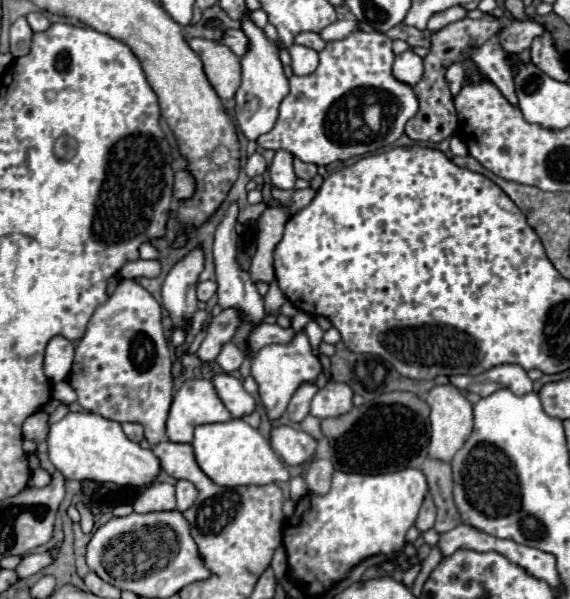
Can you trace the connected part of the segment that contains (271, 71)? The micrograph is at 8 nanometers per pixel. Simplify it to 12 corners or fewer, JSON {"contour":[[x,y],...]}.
{"contour":[[248,16],[236,120],[248,140],[274,128],[288,94],[278,48]]}

